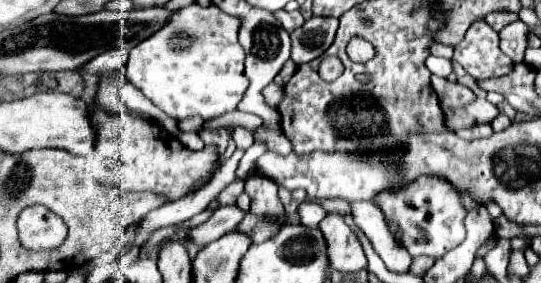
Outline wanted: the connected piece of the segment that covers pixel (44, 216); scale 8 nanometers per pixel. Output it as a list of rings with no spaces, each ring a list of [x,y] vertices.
[[[31,206],[19,214],[19,240],[29,250],[51,250],[67,238],[65,222],[45,206]]]

